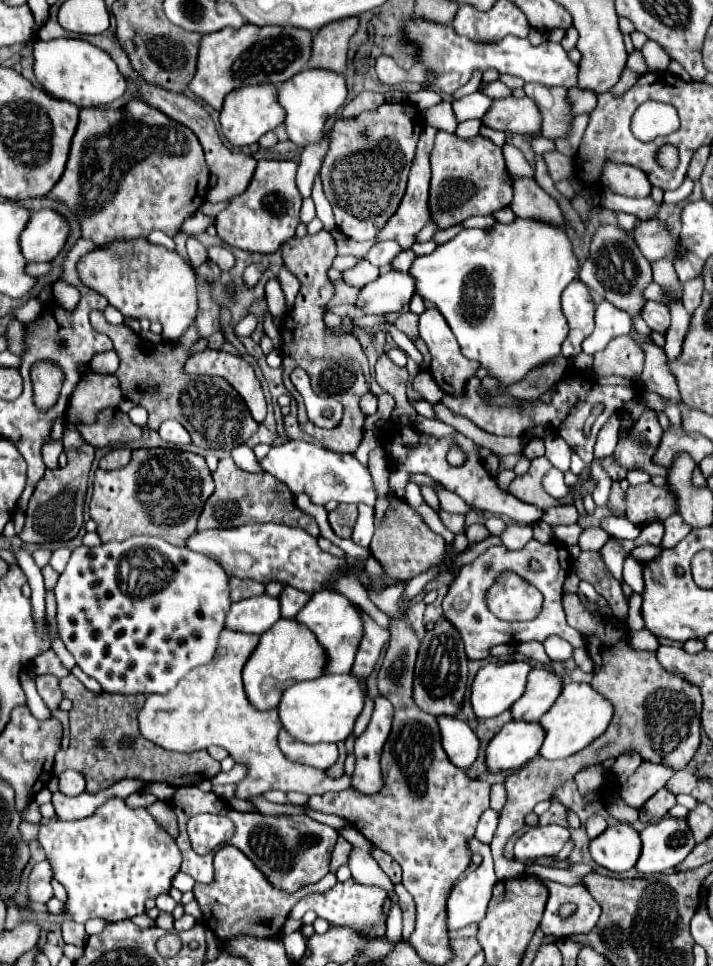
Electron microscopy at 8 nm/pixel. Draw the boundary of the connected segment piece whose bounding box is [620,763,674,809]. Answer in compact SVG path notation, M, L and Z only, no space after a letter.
M642 763L638 771L620 787L622 799L626 805L640 809L658 789L666 785L666 781L674 775L672 769L654 763Z

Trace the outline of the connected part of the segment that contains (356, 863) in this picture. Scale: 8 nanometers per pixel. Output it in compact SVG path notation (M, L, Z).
M346 825L346 828L338 833L348 839L354 847L348 861L352 879L362 885L378 885L386 893L394 893L394 883L388 879L388 875L380 869L380 865L370 855L370 842L366 841L352 825Z

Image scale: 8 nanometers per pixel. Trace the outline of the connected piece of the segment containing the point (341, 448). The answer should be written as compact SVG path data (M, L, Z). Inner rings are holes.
M320 231L316 235L306 235L302 239L288 239L282 245L282 259L288 271L300 281L300 293L296 297L294 309L282 323L282 359L284 359L284 385L292 393L292 397L298 403L298 421L300 427L314 439L318 439L326 449L338 451L338 453L354 453L362 441L362 425L364 425L364 413L360 411L360 397L370 391L370 371L368 371L368 359L362 353L360 343L350 335L350 319L344 319L348 327L346 337L330 337L326 335L324 325L324 307L330 301L334 287L328 279L326 271L332 265L332 259L336 257L336 243L334 237L328 231ZM302 367L306 369L312 389L316 395L326 395L344 405L344 417L338 427L334 429L320 429L306 417L304 401L300 393L294 389L290 381L290 373Z

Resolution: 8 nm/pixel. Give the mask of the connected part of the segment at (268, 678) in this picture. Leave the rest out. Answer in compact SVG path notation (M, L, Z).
M278 619L278 625L274 625L270 633L262 633L258 647L244 665L242 679L246 697L258 711L274 709L286 687L306 679L320 677L324 665L326 655L318 645L314 633L304 625L296 623L296 619Z

